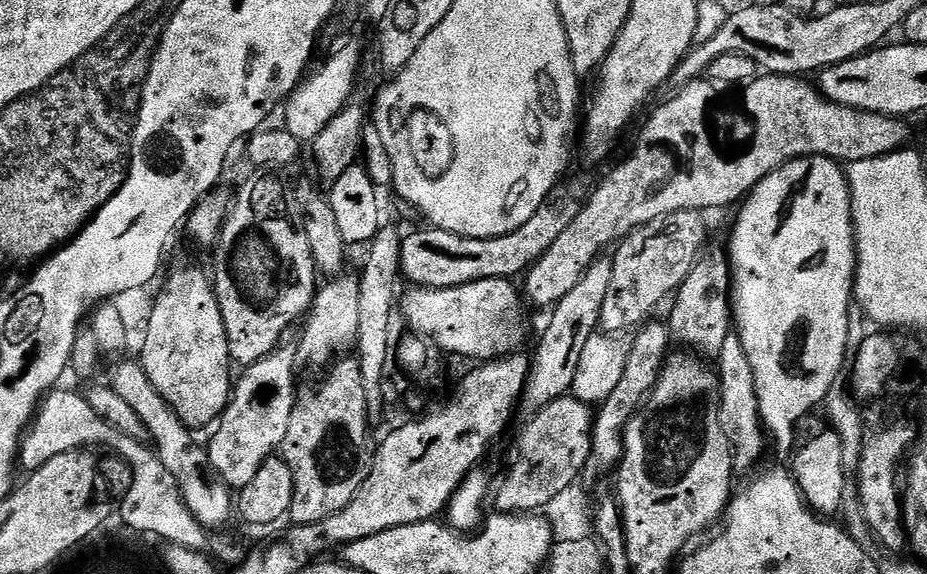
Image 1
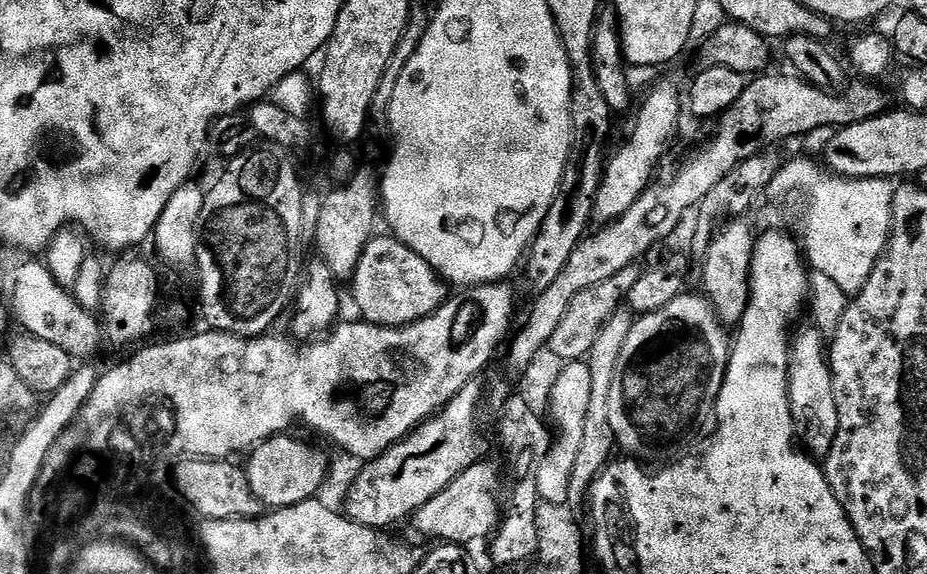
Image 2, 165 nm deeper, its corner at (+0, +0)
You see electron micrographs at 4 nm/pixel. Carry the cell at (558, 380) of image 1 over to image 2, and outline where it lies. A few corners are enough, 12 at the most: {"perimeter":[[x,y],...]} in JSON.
{"perimeter":[[682,88],[644,100],[594,198],[597,225],[622,218],[657,179],[680,128]]}

